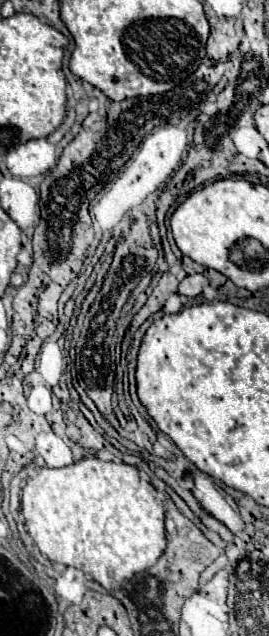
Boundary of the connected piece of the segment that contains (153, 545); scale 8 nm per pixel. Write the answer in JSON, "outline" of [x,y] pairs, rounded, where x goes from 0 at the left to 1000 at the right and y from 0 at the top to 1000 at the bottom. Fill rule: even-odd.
{"outline":[[[323,717],[242,736],[167,733],[100,755],[78,774],[78,796],[93,830],[152,871],[197,884],[309,896],[405,931],[450,925],[494,903],[561,893],[613,865],[606,792],[584,786],[561,758],[532,752],[502,733],[457,726],[390,726],[361,717]]]}

